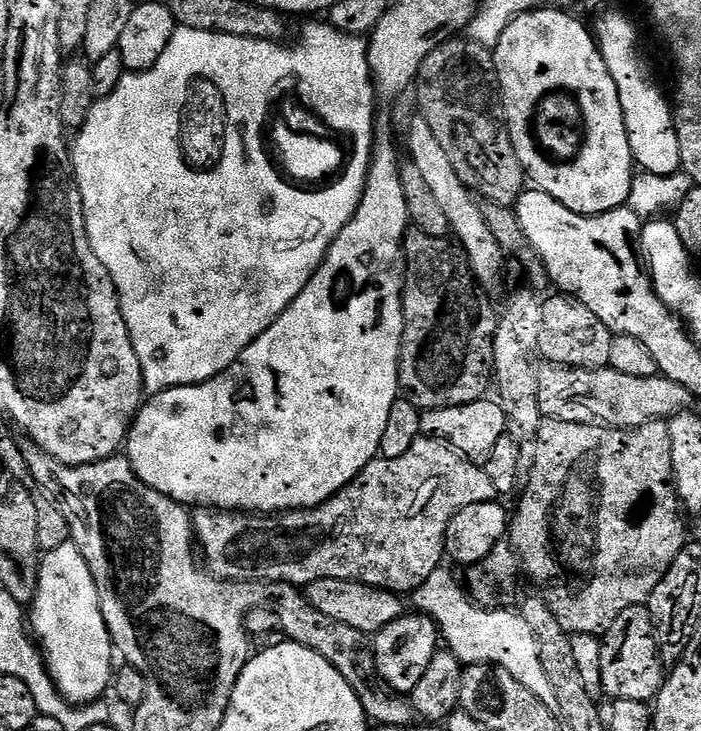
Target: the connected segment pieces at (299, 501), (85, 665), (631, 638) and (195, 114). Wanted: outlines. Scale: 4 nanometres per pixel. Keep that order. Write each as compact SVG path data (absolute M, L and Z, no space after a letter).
M377 119L374 125L374 144L372 165L368 167L368 181L358 210L352 215L352 221L338 234L323 264L312 275L302 294L298 294L298 298L290 302L288 309L253 344L242 350L240 357L225 372L218 373L205 384L183 384L181 388L167 388L165 392L149 395L146 402L140 405L140 411L128 429L126 455L132 463L132 469L136 471L136 477L146 482L146 486L185 506L257 514L293 512L296 508L317 508L319 504L326 503L337 492L341 492L370 461L377 459L382 430L386 430L386 418L390 418L390 406L394 406L400 391L398 370L403 334L404 236L410 219L403 183L400 181L402 158L396 153L396 140L392 137L390 121Z
M69 542L43 553L35 580L36 597L32 600L32 612L30 608L31 635L38 641L55 691L60 691L76 704L88 704L98 699L107 688L109 691L114 680L112 635L102 618L90 566L86 566L82 550Z
M645 605L622 613L603 635L602 684L609 699L649 703L656 698L666 676L658 644L656 648L653 638L656 638L655 624Z
M196 72L188 76L188 84L184 84L184 100L180 100L180 104L187 112L180 117L180 164L184 164L185 170L192 172L192 176L213 176L220 172L224 152L228 152L226 130L222 130L228 125L228 96L224 96L224 88L220 88L220 83L213 76Z

